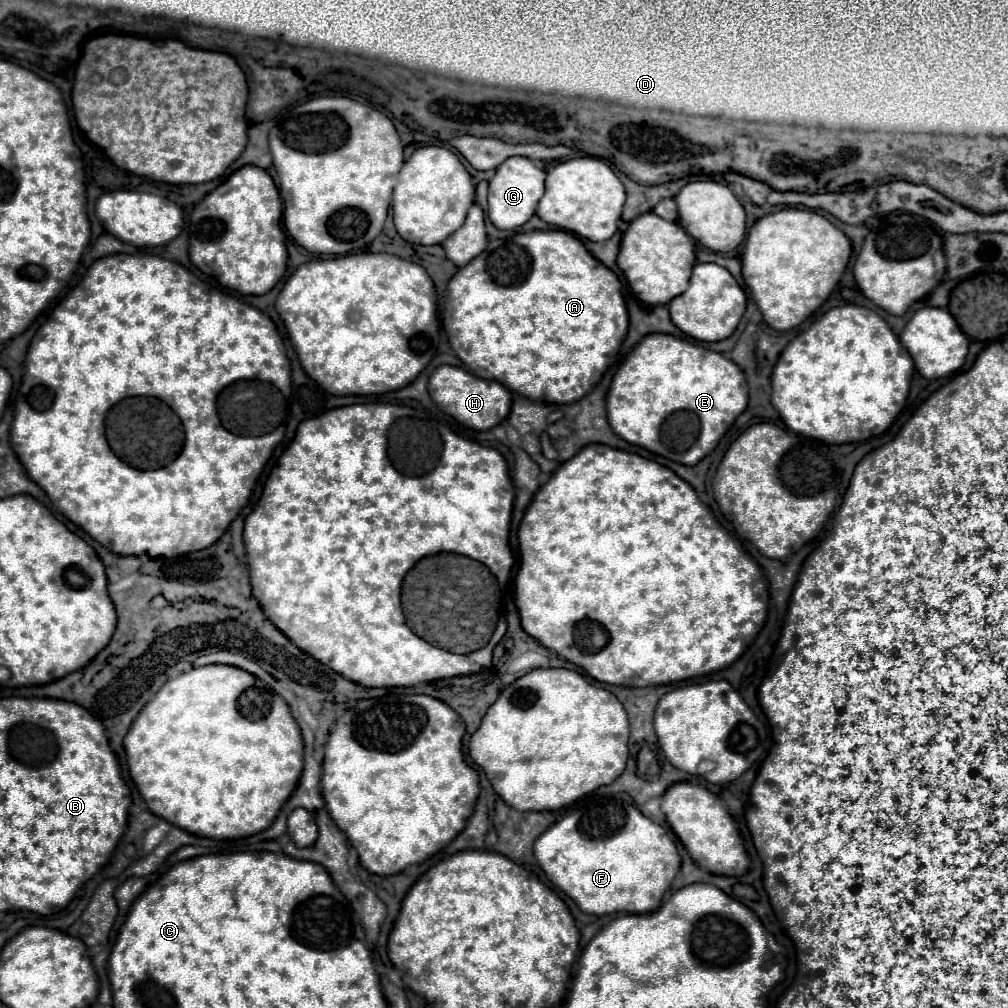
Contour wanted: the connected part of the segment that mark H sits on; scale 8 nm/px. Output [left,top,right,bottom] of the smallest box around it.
[429,365,511,431]

